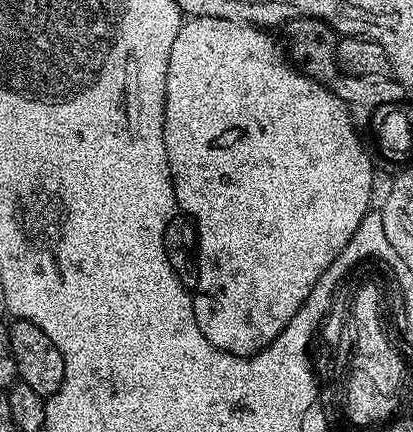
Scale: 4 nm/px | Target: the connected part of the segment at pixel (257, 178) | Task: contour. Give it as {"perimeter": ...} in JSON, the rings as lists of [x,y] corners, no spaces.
{"perimeter":[[[194,16],[182,23],[175,42],[171,45],[171,58],[167,62],[167,90],[165,91],[165,145],[167,162],[173,179],[173,189],[178,209],[192,221],[197,234],[198,282],[192,293],[195,322],[203,330],[203,338],[224,352],[236,356],[253,356],[263,351],[295,318],[299,306],[311,294],[319,278],[339,258],[339,254],[351,242],[359,222],[371,211],[373,177],[375,171],[369,160],[366,146],[357,137],[351,110],[322,81],[312,80],[298,72],[287,62],[280,43],[272,40],[270,33],[243,22],[231,22],[227,18]]]}

